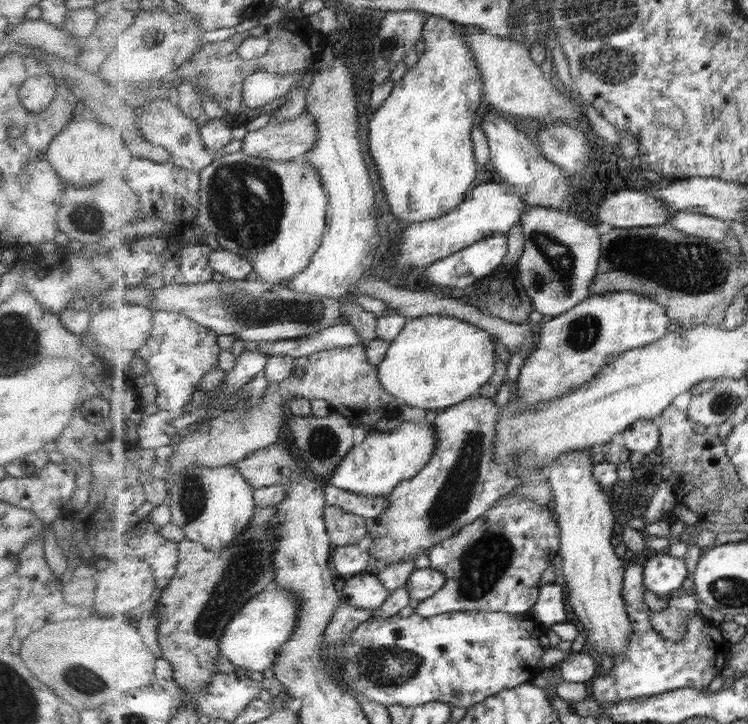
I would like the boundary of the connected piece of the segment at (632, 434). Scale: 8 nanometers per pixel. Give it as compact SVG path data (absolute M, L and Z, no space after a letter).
M636 420L622 432L622 439L626 449L651 454L659 446L659 424L656 420Z

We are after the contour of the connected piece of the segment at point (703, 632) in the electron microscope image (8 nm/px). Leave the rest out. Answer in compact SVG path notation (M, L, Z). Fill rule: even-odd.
M631 563L626 567L626 574L623 582L623 599L630 613L632 624L634 624L634 633L631 636L631 644L625 654L613 658L613 666L607 674L599 673L591 685L592 697L599 704L611 704L621 702L621 700L642 699L643 697L662 695L666 692L678 691L684 688L707 689L713 682L713 678L720 676L723 668L727 665L729 652L732 643L720 634L718 625L710 623L700 614L691 616L688 619L688 632L683 638L683 642L673 642L661 636L654 625L651 623L651 610L646 608L645 600L645 567L641 564Z

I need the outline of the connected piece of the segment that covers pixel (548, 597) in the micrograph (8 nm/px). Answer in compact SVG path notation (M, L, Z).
M547 583L541 587L538 602L530 610L530 616L547 628L555 624L565 623L567 618L567 602L563 584Z

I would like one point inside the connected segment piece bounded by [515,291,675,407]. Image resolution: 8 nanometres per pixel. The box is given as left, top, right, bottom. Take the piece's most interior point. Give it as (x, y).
(570, 350)

